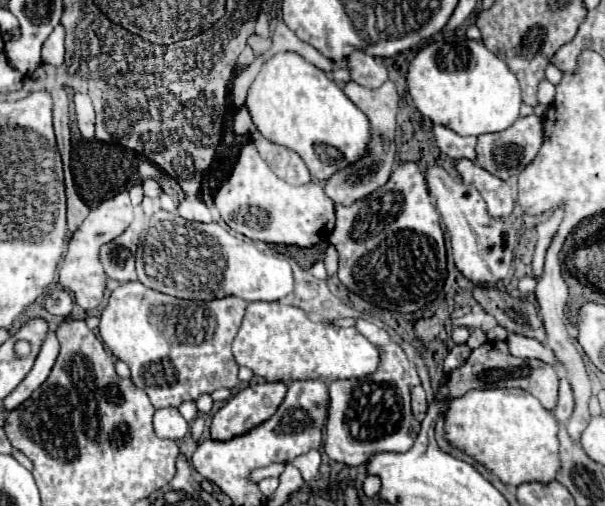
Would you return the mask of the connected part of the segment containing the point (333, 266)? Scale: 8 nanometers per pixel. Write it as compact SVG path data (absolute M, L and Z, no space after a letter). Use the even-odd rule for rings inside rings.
M329 246L327 252L325 252L325 268L327 268L327 276L329 278L333 274L337 274L337 250L333 246Z

